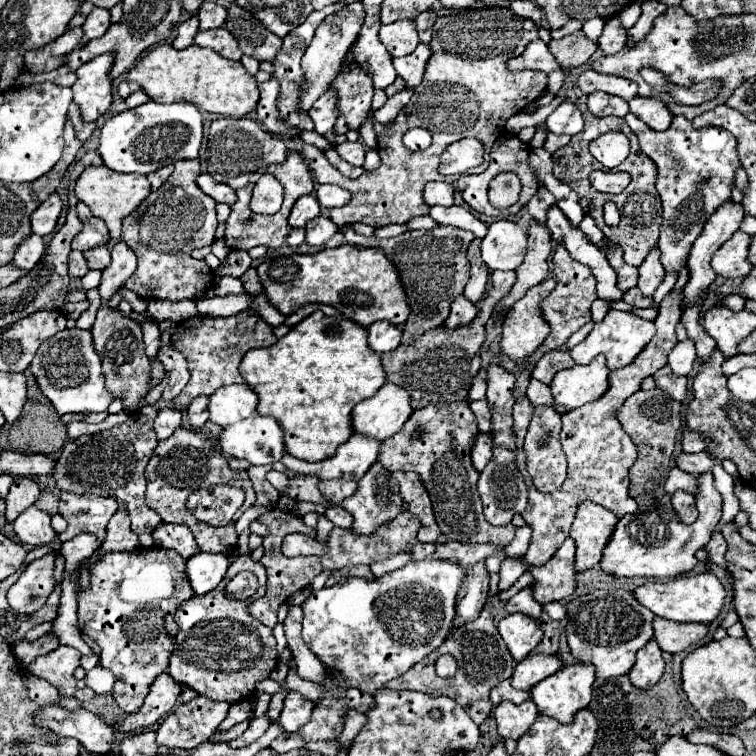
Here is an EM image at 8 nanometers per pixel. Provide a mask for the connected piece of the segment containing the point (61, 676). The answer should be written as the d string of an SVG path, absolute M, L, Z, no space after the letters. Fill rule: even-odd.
M59 645L55 651L37 657L27 669L49 681L61 695L75 695L75 677L73 671L79 667L81 653L73 647Z

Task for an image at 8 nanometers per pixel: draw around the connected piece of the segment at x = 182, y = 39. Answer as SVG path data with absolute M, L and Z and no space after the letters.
M191 15L189 19L185 19L185 21L179 25L177 37L175 37L175 41L173 41L173 47L175 47L175 49L185 49L185 47L193 45L193 37L195 37L197 31L199 31L199 19L197 19L197 15Z

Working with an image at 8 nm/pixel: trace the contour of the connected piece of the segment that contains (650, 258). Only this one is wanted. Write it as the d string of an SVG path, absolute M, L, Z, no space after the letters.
M655 247L655 249L647 255L647 259L641 263L639 273L641 273L641 275L639 275L637 287L641 289L643 297L653 297L655 289L661 285L661 281L663 281L663 277L665 277L663 265L659 263L659 249L657 249L657 247Z

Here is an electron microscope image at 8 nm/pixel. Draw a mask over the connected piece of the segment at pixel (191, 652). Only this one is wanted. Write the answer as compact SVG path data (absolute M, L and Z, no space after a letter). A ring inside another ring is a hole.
M239 555L227 569L227 577L231 579L235 573L239 571L251 571L257 579L259 579L259 589L253 597L249 599L227 599L225 591L221 587L213 589L211 593L205 595L195 595L187 601L183 601L175 613L175 621L179 625L179 633L177 633L177 647L171 653L171 663L167 673L181 685L187 685L189 689L197 691L203 697L215 699L215 701L227 701L227 703L237 703L237 701L245 701L251 699L257 693L257 685L265 679L269 679L271 671L277 667L277 647L275 647L275 637L271 633L269 627L265 627L261 621L251 619L251 615L247 613L247 605L251 601L255 601L257 597L261 597L265 593L265 569L263 565L257 565L255 561L249 559L249 555Z

